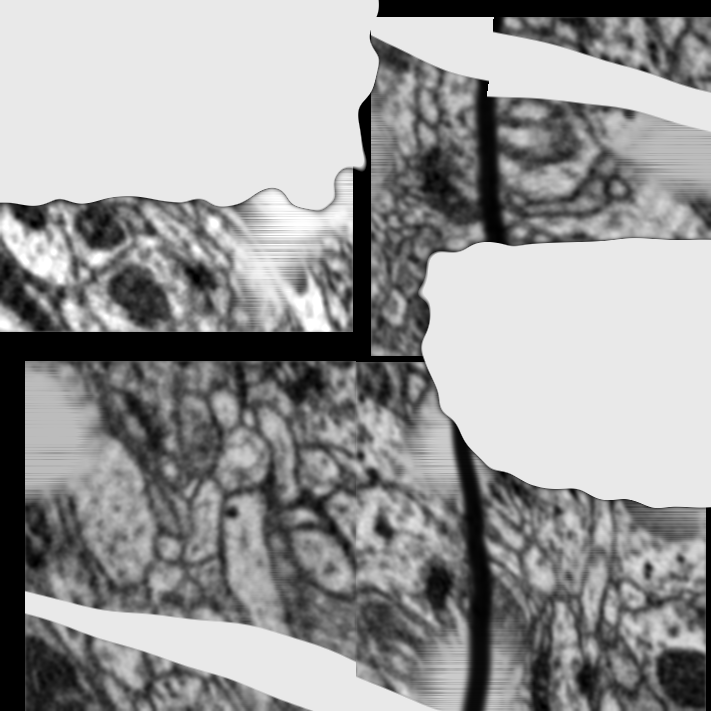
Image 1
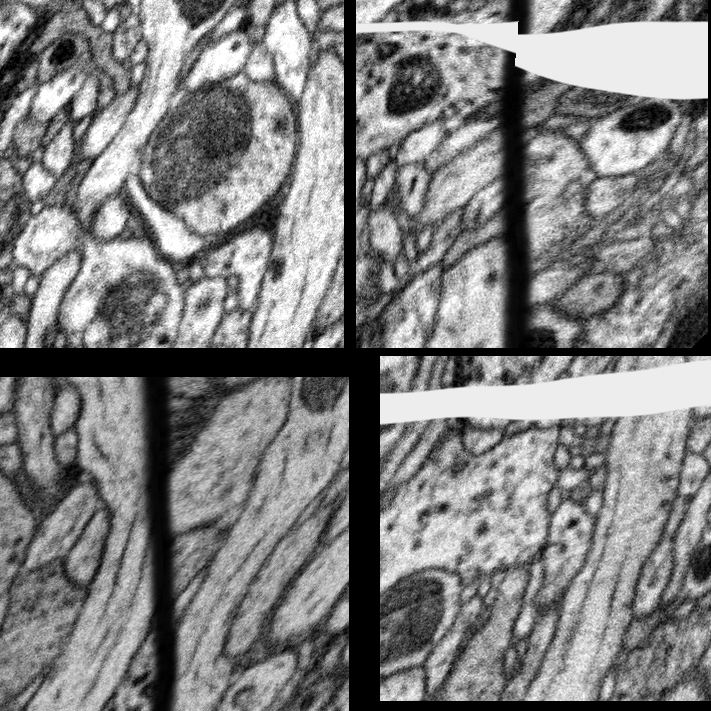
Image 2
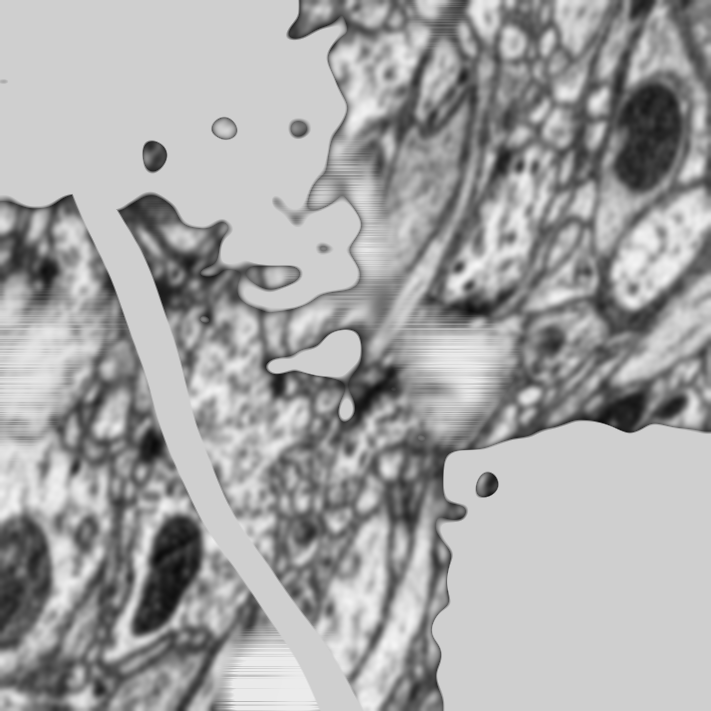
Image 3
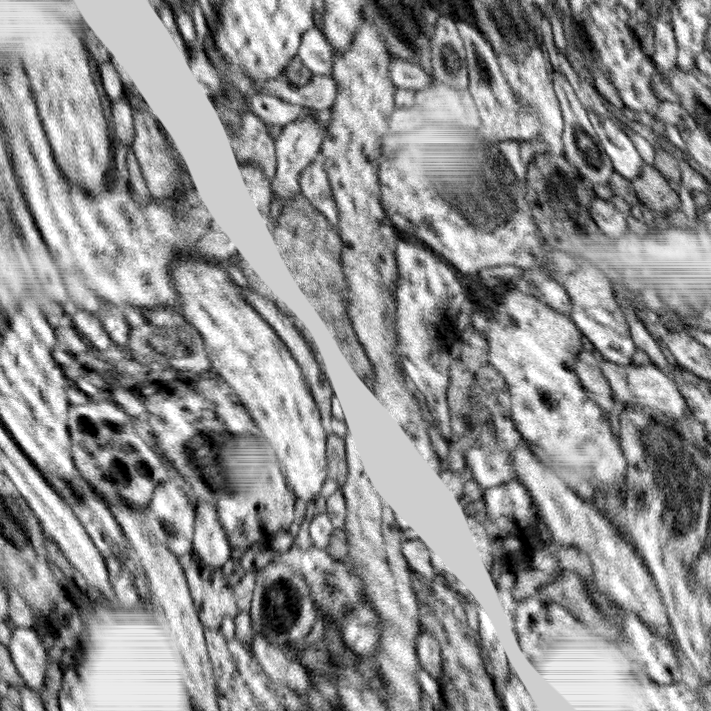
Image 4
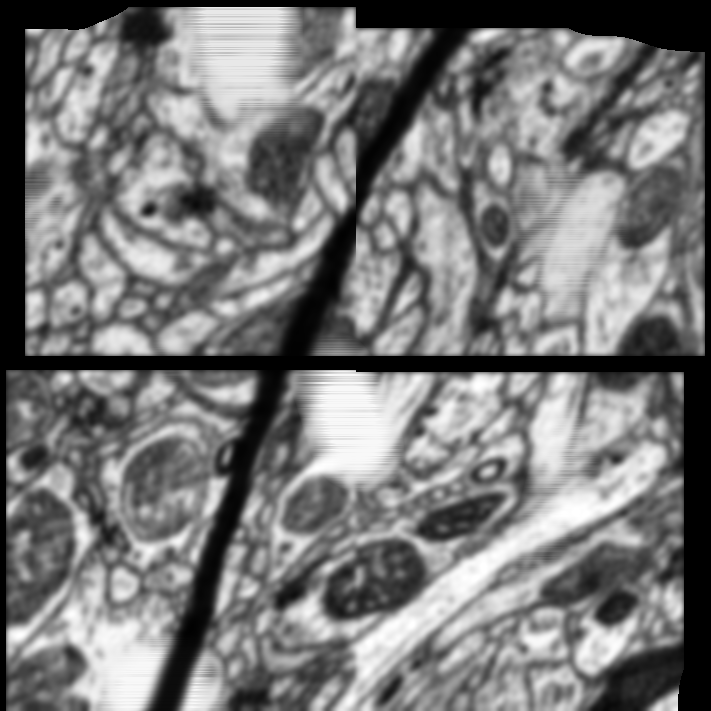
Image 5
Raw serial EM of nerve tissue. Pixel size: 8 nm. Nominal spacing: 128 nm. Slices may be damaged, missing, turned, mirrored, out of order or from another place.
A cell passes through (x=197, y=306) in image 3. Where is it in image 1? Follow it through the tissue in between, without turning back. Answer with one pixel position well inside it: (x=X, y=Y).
(x=523, y=127)

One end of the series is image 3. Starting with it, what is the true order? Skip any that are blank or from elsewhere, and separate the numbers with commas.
3, 1, 5, 2, 4

